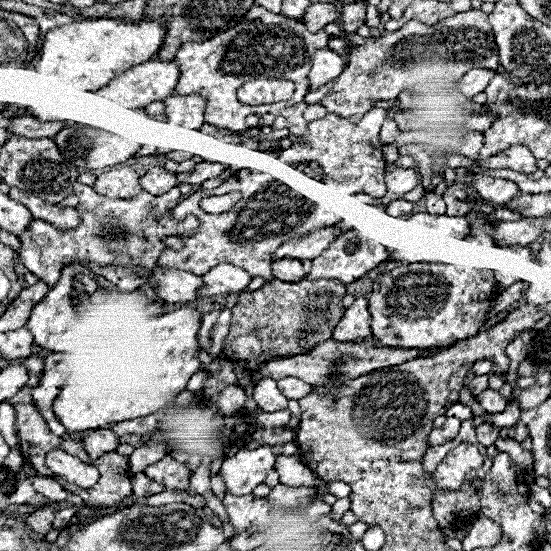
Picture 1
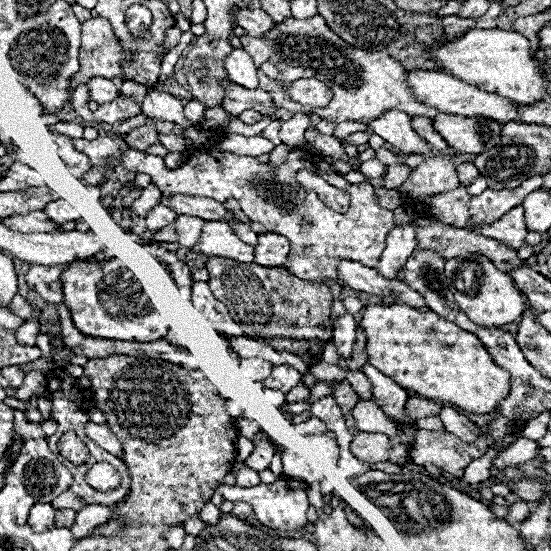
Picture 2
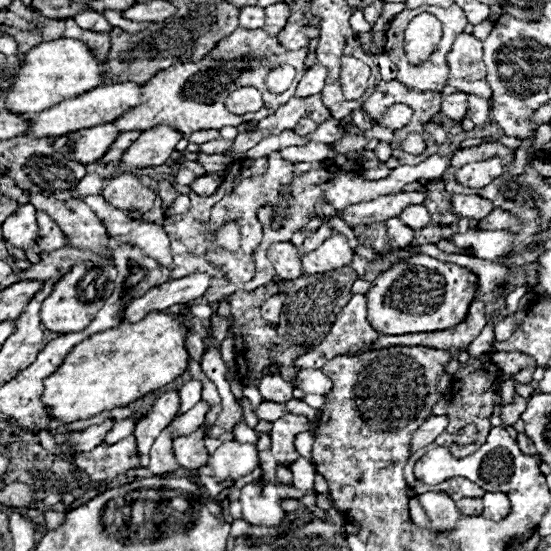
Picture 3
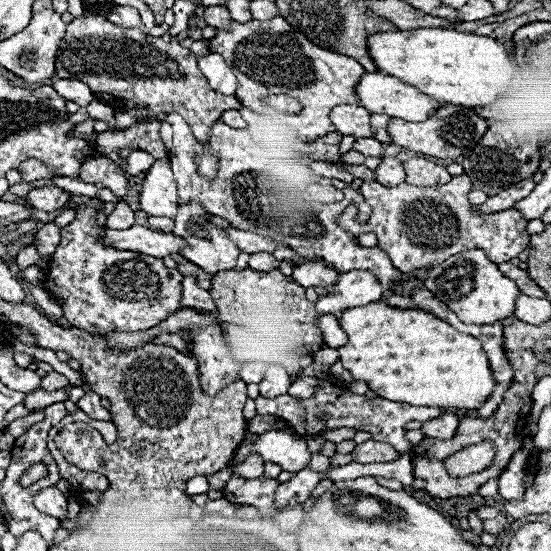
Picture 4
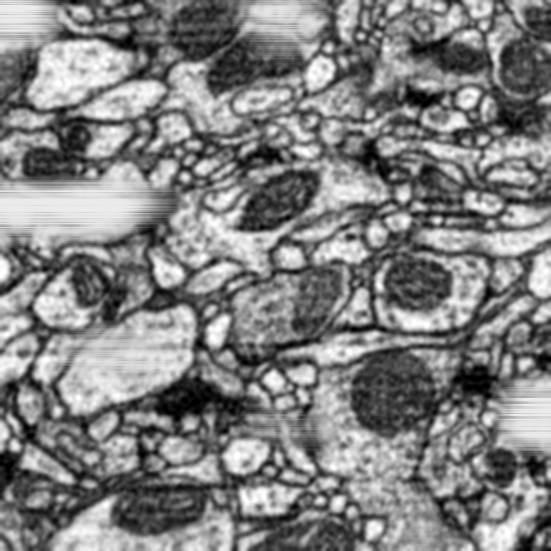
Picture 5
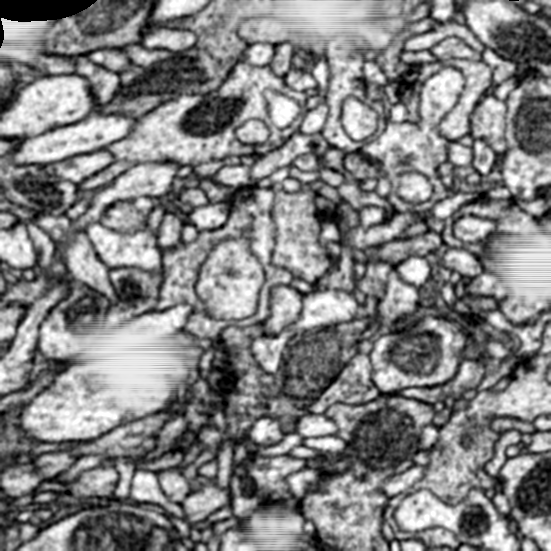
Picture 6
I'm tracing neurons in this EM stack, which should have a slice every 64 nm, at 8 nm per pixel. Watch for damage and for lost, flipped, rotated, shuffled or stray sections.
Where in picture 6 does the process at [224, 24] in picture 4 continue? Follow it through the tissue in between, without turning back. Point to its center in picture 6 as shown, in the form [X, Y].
[297, 81]

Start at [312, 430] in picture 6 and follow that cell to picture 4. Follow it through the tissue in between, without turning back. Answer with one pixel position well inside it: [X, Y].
[253, 373]

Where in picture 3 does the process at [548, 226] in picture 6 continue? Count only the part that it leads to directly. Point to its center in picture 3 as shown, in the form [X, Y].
[546, 169]

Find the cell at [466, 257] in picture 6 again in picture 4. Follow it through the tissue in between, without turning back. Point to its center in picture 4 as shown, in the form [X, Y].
[44, 200]

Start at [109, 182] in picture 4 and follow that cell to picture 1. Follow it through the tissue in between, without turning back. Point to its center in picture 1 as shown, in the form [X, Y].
[455, 161]

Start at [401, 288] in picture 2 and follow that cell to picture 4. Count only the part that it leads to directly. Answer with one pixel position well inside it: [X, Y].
[319, 274]

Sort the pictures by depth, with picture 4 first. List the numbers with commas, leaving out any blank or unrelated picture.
4, 1, 5, 2, 3, 6

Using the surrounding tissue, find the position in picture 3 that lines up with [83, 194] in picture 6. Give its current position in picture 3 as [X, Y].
[88, 175]

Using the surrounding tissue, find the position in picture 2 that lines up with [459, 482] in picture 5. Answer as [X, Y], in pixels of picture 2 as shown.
[79, 493]

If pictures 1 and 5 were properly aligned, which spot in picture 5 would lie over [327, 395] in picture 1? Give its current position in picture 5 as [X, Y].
[332, 378]

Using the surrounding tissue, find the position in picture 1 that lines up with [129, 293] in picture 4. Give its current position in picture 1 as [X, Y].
[420, 308]

